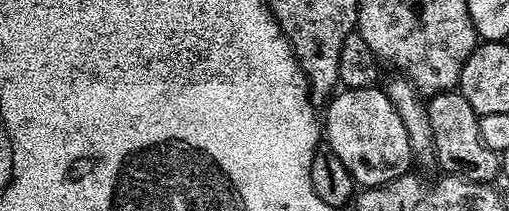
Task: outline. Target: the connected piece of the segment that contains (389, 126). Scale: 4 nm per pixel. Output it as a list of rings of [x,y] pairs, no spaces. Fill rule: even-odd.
[[[343,89],[341,93],[329,99],[326,114],[324,110],[324,142],[340,156],[355,183],[362,188],[382,186],[407,173],[412,163],[408,132],[404,132],[404,120],[400,120],[396,108],[392,108],[392,100],[388,100],[385,89]]]

